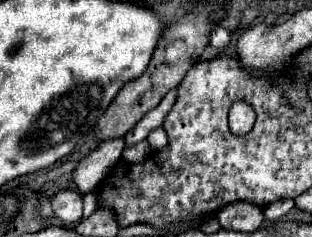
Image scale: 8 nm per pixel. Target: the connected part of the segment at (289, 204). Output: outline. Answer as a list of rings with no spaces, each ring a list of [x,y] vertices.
[[[292,199],[276,201],[276,203],[272,203],[272,205],[268,205],[268,207],[264,209],[264,217],[266,217],[268,221],[278,221],[278,219],[284,217],[286,213],[290,213],[292,207],[294,207],[294,201],[292,201]]]

